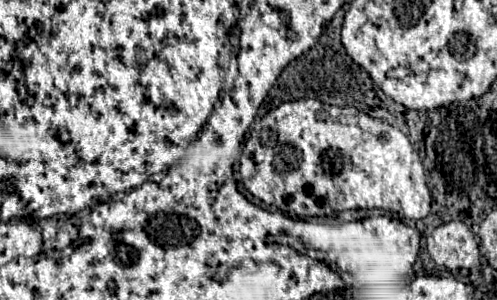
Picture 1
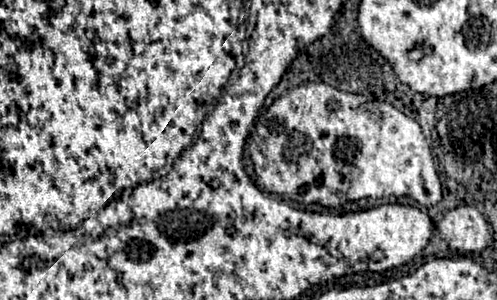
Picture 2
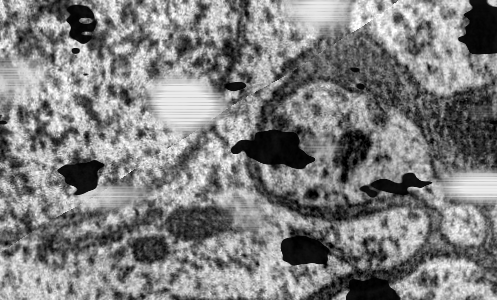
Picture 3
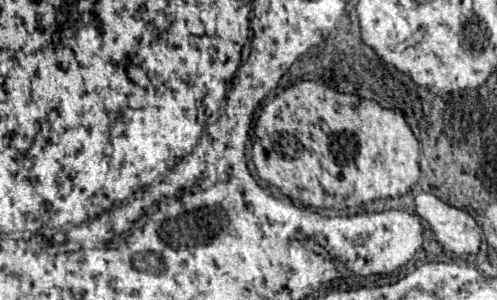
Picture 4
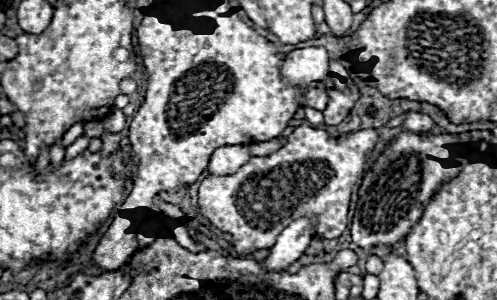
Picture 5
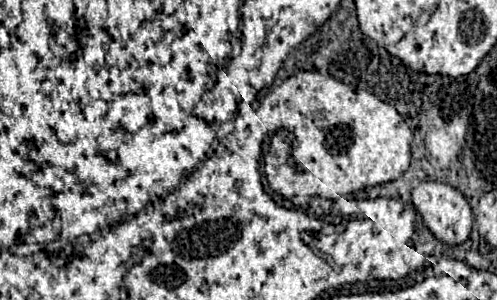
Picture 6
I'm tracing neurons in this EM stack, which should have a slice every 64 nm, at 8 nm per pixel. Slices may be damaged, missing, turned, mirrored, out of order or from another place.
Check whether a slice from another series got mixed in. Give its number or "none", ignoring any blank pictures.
5

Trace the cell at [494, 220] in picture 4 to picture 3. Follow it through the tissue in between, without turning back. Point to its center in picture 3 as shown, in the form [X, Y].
[322, 138]

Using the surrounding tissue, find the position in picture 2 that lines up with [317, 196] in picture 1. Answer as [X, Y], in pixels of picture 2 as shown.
[327, 189]

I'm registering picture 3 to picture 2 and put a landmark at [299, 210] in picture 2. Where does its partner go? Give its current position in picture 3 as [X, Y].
[301, 219]

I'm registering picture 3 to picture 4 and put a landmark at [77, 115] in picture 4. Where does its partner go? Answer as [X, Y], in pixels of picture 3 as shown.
[67, 126]

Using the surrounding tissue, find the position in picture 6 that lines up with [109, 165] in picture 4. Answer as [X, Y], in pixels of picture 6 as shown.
[116, 174]

